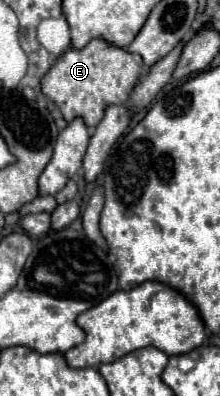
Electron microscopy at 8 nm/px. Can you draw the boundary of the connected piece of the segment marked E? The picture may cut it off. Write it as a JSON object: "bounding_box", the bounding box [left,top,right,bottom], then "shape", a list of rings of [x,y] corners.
{"bounding_box":[42,39,142,127],"shape":[[[92,39],[84,49],[68,49],[42,77],[42,93],[50,97],[66,121],[82,117],[88,127],[96,127],[106,107],[126,103],[142,73],[142,57],[128,53],[104,39]]]}

